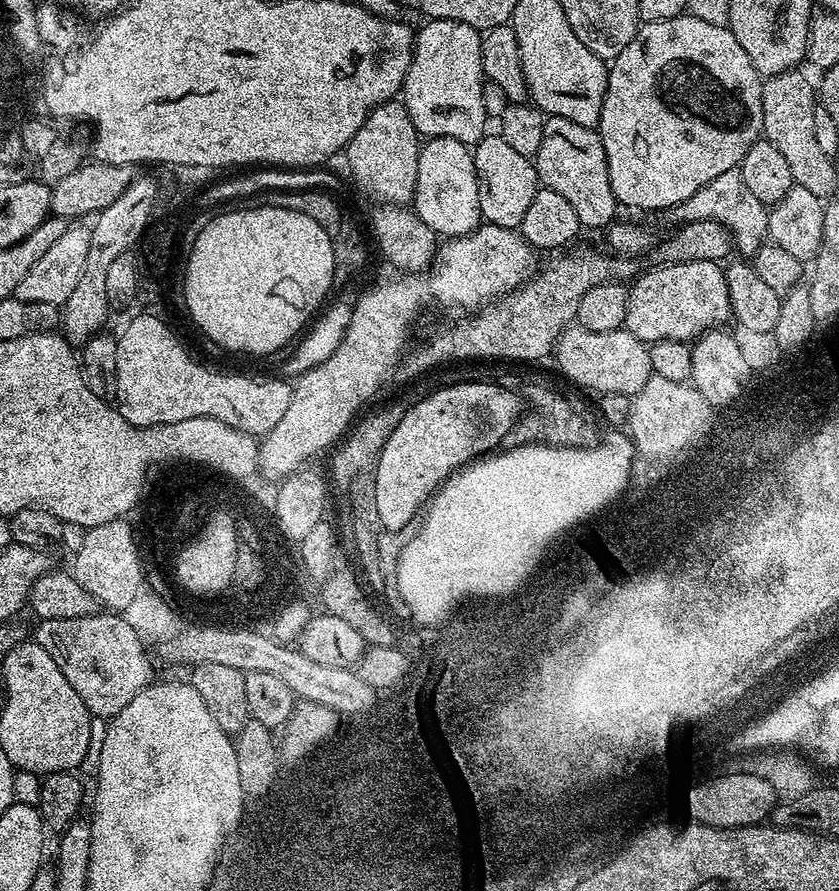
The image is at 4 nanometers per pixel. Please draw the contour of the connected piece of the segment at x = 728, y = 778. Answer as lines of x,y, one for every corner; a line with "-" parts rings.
750,770
728,772
725,776
716,776
705,784
696,782
688,788
688,812
698,824
709,824
719,828
745,828
748,824
759,824
767,821
773,811
772,803
777,803
775,789
768,780
755,776

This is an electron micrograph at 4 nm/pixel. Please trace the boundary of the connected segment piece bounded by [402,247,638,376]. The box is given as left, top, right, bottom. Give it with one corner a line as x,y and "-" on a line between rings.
575,248
553,255
556,257
545,268
543,265
527,284
473,315
476,317
469,324
460,324
457,328
434,337
432,344
424,344
413,352
411,349
403,361
402,372
404,368
406,375
416,376
435,364
446,363
447,360
475,362
474,360
540,360
543,356
551,357
560,335
567,328
573,327
578,305
589,290
603,284
631,281
638,272
635,259
613,254
608,250
599,252
596,248

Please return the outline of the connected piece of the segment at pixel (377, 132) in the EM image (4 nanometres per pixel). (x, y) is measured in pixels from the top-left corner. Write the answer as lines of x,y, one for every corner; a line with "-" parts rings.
399,99
377,104
374,111
362,122
358,134
347,146
348,168
356,184
380,204
408,206
413,203
418,182
418,158
422,137
416,131
408,109

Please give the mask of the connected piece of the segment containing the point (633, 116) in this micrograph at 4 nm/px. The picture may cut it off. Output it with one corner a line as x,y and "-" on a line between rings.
690,14
666,18
664,21
641,23
640,29
634,34
634,38
630,42
630,46
626,46
626,50
622,50
622,54
618,54
616,59
611,61
608,69
608,90
604,95
604,105
598,125
608,159
612,189
617,201
621,205
629,204
632,208
671,210
677,204
686,202
686,198
690,198
690,194
702,190
702,186
714,182
714,178
718,178
718,174
733,171
743,161
745,154
748,153
755,140
761,139
763,126
762,90
762,77
759,72
754,70
754,62
750,62
750,58
746,58
746,50
742,50
742,46
738,46
738,38
734,38
731,28
710,26
710,22
702,22
702,18
694,18

